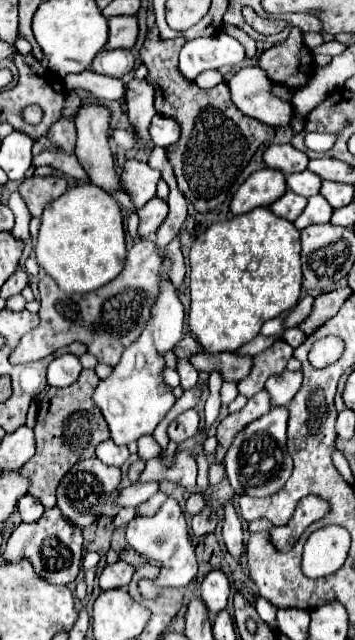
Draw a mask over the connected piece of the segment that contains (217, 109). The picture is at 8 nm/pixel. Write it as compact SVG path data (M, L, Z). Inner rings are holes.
M153 28L149 30L145 42L143 42L143 48L141 48L141 60L143 64L147 66L149 74L147 74L147 82L155 88L155 108L159 114L167 114L171 118L175 118L179 124L181 124L181 138L177 144L171 144L165 148L167 152L167 158L175 170L175 178L177 178L177 186L179 190L185 194L185 198L193 204L193 208L197 212L211 212L215 210L219 204L225 202L227 198L227 192L231 188L231 184L235 182L235 178L243 172L243 168L249 164L251 156L255 154L255 150L263 144L263 142L269 142L273 136L275 136L275 130L255 118L249 118L245 116L243 112L237 110L237 106L233 106L231 98L229 98L229 88L225 82L217 84L215 88L211 90L201 90L195 86L195 82L187 80L181 76L179 68L177 68L177 52L179 48L183 46L185 40L181 38L175 38L175 40L163 40L159 36L159 30ZM211 158L211 168L203 168L203 162Z

